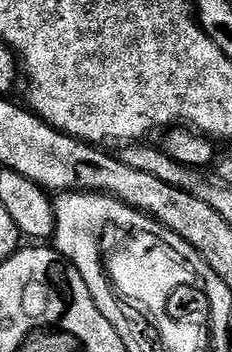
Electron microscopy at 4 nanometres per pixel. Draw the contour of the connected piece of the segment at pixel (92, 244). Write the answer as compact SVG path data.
M65 192L57 195L54 200L54 209L56 212L56 231L54 233L54 247L69 264L82 274L82 282L86 282L86 290L90 290L90 298L94 298L94 306L100 304L113 304L112 295L108 292L107 285L104 283L104 252L100 248L100 236L96 231L103 224L108 224L116 216L116 211L121 211L120 201L113 196L103 194L89 194L87 192Z

